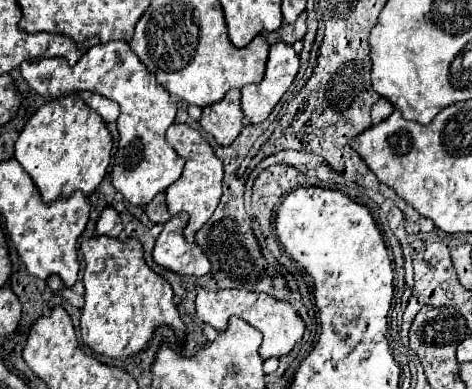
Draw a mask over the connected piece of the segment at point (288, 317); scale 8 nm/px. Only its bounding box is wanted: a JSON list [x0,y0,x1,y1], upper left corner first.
[195,287,305,361]

